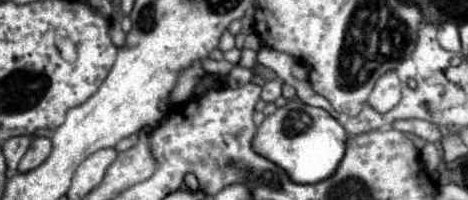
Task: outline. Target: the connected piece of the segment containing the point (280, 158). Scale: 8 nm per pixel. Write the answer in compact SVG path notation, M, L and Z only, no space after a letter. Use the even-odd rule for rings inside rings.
M290 100L286 106L266 116L252 140L252 146L260 156L278 164L296 184L316 184L336 172L346 152L346 140L348 132L326 110L308 106L300 100Z

